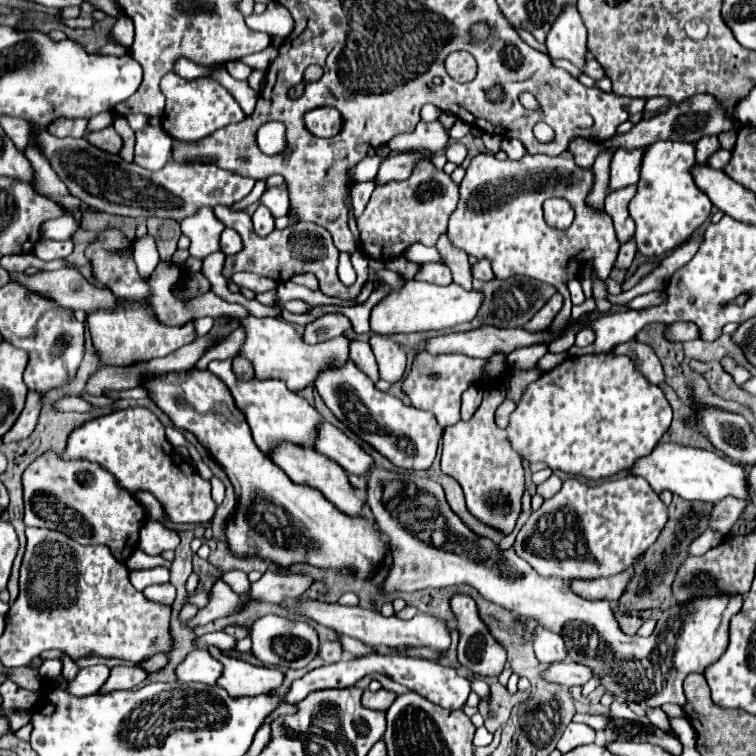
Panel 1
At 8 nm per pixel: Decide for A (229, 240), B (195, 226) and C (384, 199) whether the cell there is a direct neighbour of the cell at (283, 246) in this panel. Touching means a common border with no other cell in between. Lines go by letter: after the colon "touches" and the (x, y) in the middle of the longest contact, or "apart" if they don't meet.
A: touches (240, 240)
B: touches (218, 218)
C: touches (364, 253)

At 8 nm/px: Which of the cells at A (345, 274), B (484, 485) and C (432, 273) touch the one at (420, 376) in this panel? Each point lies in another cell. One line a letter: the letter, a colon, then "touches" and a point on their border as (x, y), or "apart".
A: apart
B: touches (452, 424)
C: apart

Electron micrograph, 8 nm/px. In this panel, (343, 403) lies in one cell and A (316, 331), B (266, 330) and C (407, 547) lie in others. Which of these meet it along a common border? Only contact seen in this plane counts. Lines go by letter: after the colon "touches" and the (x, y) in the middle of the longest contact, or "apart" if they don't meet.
A: apart
B: touches (328, 367)
C: touches (409, 470)

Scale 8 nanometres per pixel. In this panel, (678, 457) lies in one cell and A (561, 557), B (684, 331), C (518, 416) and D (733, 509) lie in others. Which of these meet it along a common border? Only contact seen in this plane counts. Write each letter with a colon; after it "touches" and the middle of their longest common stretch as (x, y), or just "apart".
A: touches (647, 482)
B: apart
C: touches (644, 456)
D: touches (734, 497)

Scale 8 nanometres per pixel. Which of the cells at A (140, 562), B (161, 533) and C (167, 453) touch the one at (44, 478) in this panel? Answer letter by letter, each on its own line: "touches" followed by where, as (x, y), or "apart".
A: touches (130, 554)
B: touches (139, 532)
C: touches (103, 468)

